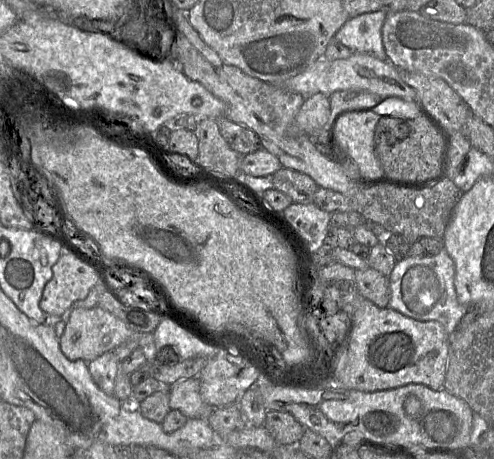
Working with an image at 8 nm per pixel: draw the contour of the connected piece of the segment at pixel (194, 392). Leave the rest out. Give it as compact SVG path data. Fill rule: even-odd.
M187 378L169 387L169 405L188 419L207 419L213 408L205 404L200 396L198 378Z

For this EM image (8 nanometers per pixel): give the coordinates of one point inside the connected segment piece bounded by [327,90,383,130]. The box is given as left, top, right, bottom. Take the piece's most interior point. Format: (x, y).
(341, 102)

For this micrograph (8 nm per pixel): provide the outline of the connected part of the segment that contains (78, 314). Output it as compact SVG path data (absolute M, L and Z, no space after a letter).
M95 306L93 308L73 308L70 311L64 332L59 338L59 345L67 359L71 361L81 359L88 363L106 352L113 351L126 341L138 341L142 349L150 351L150 360L152 359L152 351L154 350L152 333L135 332L113 314Z

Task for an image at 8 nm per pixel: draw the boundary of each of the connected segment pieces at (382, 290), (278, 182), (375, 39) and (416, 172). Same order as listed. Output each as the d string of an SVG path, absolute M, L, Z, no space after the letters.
M375 269L355 270L356 287L360 295L380 308L389 307L389 279Z
M282 167L272 176L273 189L278 190L294 203L312 203L318 185L308 175Z
M383 10L364 13L349 18L334 35L334 40L349 48L353 53L369 54L387 61L382 27L386 18Z
M383 116L374 131L374 150L384 171L382 180L405 185L421 185L440 173L443 137L423 116L400 118Z

